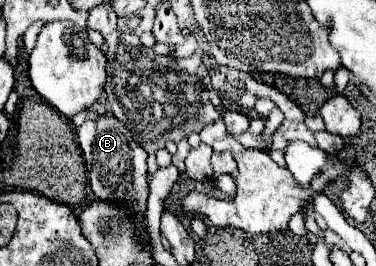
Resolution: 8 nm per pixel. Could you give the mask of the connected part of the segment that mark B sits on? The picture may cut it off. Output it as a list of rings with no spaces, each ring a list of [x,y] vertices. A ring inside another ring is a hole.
[[[105,113],[97,121],[87,119],[77,129],[77,141],[79,141],[79,147],[81,147],[83,157],[85,157],[89,183],[91,183],[95,197],[117,199],[117,203],[131,205],[133,213],[141,221],[141,217],[145,215],[145,201],[149,195],[145,149],[133,141],[133,137],[125,129],[125,125],[113,113]],[[125,197],[129,197],[129,201],[125,201]]]

